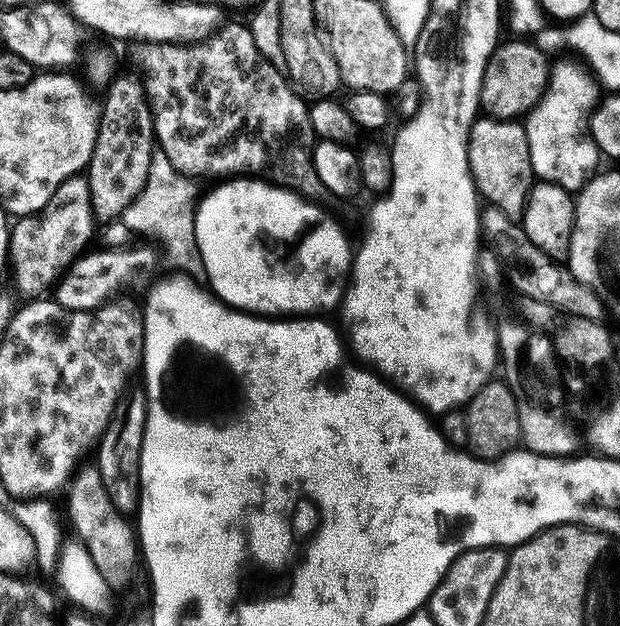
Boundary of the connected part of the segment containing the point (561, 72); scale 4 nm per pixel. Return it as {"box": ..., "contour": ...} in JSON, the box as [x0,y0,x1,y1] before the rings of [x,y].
{"box":[522,62,602,192],"contour":[[[560,62],[551,67],[544,94],[528,111],[522,125],[530,144],[530,164],[539,181],[553,182],[569,192],[579,192],[597,173],[602,155],[592,138],[590,119],[598,105],[598,82],[576,62]]]}

